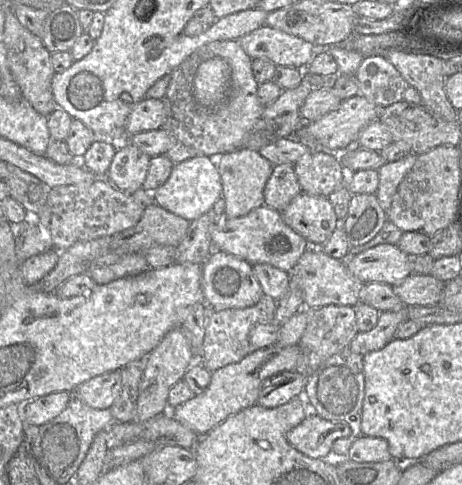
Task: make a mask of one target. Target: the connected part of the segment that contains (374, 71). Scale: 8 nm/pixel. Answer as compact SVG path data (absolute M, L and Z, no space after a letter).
M383 55L364 57L355 74L358 96L363 96L379 108L403 100L408 83Z

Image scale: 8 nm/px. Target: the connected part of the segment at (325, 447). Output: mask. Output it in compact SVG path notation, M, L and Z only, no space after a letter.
M309 412L299 425L287 433L287 440L309 458L331 459L333 443L350 434L351 428L347 424L331 422Z

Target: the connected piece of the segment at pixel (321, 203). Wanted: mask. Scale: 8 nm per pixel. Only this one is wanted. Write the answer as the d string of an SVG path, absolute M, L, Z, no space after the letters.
M301 191L282 212L284 222L309 243L322 247L333 231L341 225L335 210L325 196Z

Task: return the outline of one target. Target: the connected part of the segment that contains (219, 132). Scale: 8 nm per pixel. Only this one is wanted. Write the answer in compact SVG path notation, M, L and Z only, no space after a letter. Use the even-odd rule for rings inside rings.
M221 40L207 43L196 49L178 67L171 72L169 86L163 101L166 108L167 118L162 128L173 136L177 142L193 147L199 155L218 158L225 153L231 153L241 148L241 140L255 122L260 118L265 106L260 102L257 91L259 84L254 78L252 71L252 59L243 50L238 40ZM211 58L221 58L228 63L231 69L231 79L227 94L223 101L215 107L199 105L193 95L193 80L199 65Z

